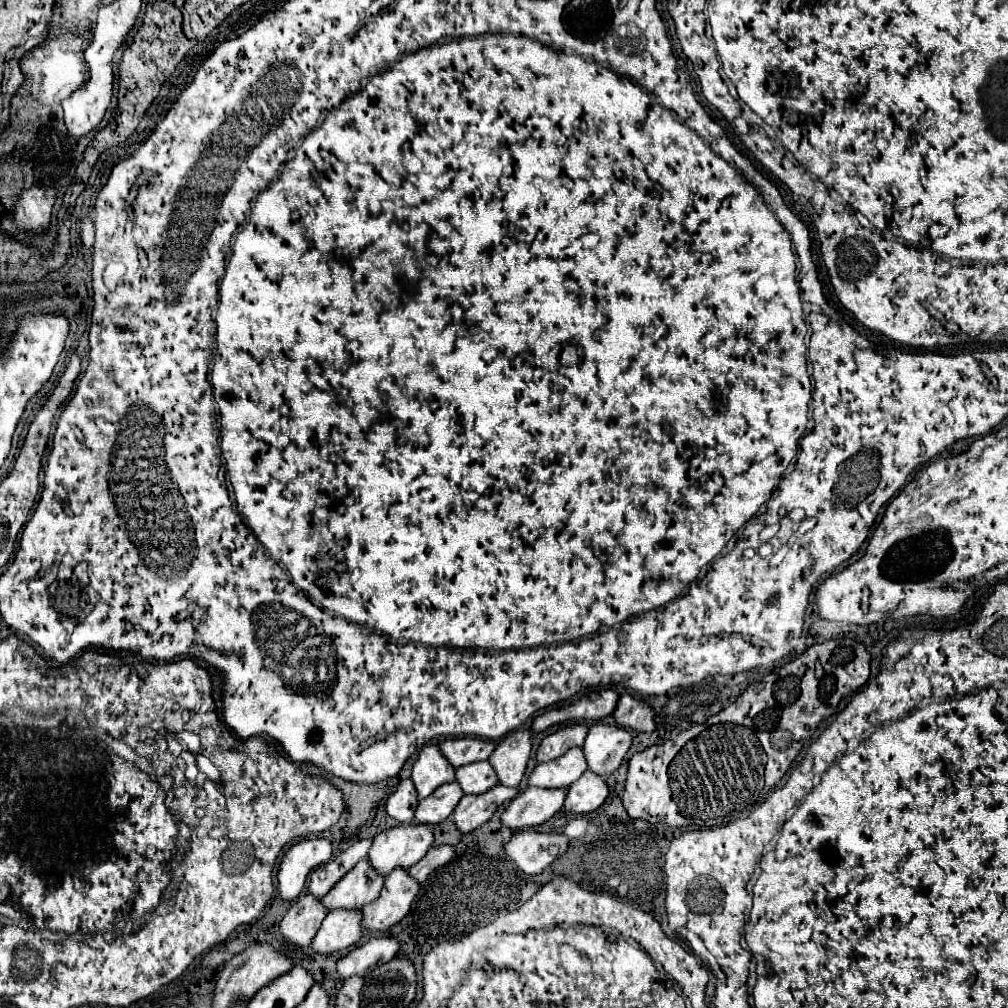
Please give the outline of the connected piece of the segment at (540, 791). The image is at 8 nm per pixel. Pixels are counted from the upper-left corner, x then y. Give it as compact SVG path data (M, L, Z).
M532 788L518 794L502 812L502 824L508 828L538 826L558 814L566 800L566 788Z

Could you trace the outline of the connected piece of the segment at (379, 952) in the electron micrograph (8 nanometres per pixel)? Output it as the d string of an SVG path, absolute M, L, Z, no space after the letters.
M382 936L382 938L370 938L366 944L354 948L348 956L338 960L338 974L340 978L348 976L364 976L372 968L388 962L400 952L400 942L392 936Z

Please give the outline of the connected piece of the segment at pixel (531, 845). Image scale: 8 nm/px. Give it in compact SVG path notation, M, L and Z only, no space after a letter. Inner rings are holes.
M536 830L516 832L506 844L506 854L518 864L520 870L542 872L568 848L568 836L564 834L544 834Z

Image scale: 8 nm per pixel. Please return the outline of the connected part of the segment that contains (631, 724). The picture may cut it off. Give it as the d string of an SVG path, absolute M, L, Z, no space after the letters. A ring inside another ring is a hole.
M622 694L618 700L618 706L614 710L614 718L618 726L622 728L634 728L638 732L654 732L656 722L654 722L654 708L638 700L630 694Z

